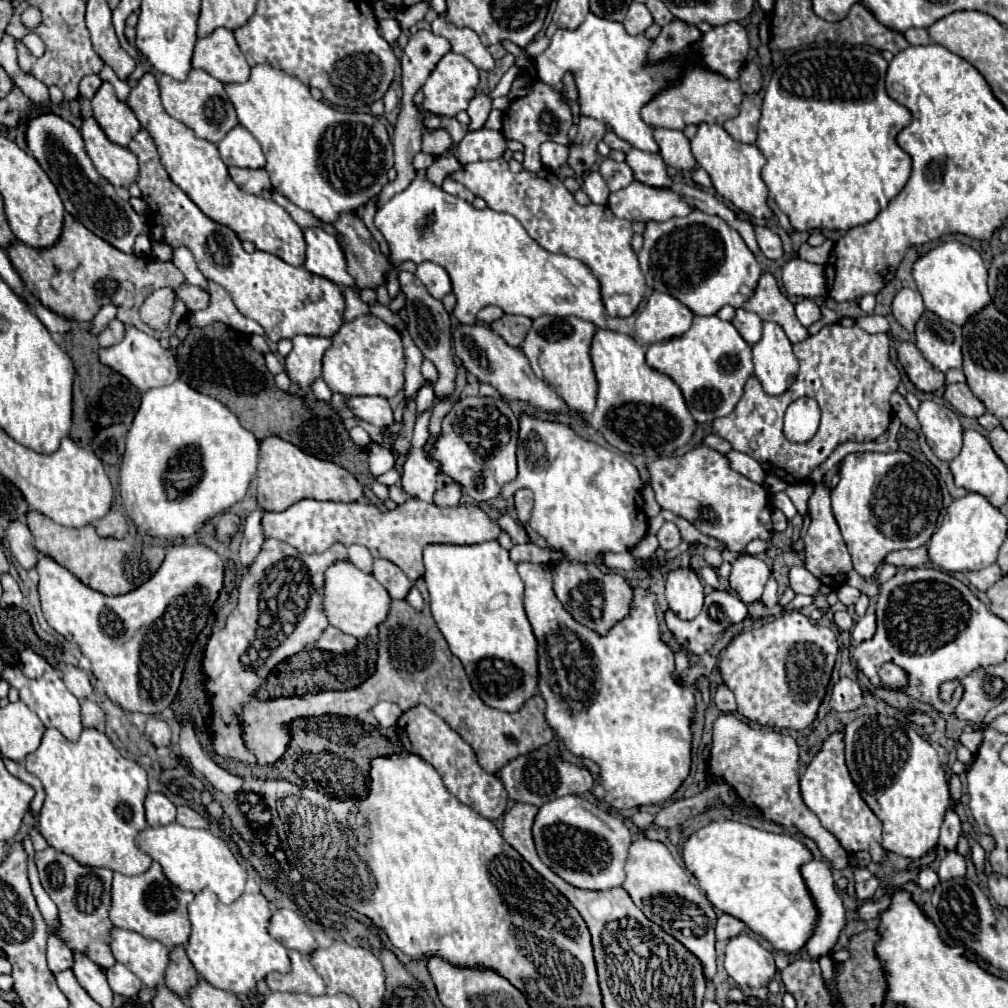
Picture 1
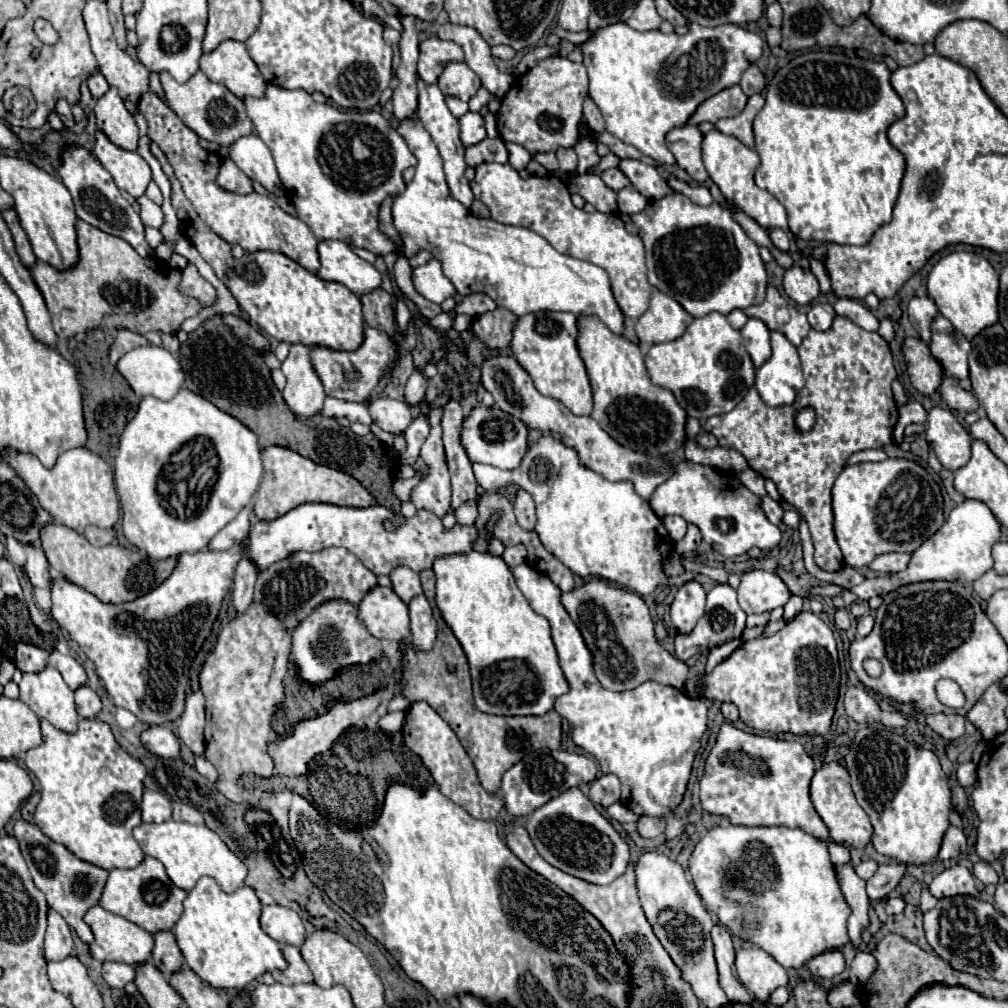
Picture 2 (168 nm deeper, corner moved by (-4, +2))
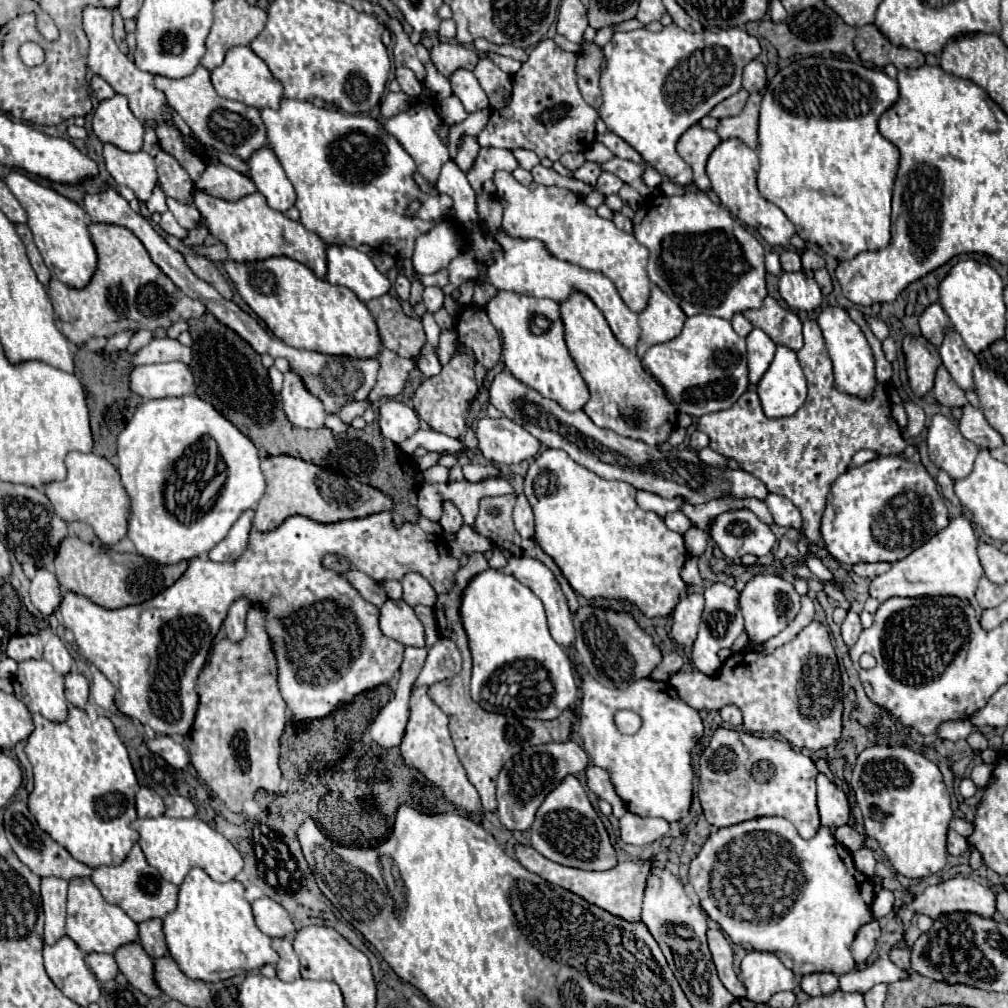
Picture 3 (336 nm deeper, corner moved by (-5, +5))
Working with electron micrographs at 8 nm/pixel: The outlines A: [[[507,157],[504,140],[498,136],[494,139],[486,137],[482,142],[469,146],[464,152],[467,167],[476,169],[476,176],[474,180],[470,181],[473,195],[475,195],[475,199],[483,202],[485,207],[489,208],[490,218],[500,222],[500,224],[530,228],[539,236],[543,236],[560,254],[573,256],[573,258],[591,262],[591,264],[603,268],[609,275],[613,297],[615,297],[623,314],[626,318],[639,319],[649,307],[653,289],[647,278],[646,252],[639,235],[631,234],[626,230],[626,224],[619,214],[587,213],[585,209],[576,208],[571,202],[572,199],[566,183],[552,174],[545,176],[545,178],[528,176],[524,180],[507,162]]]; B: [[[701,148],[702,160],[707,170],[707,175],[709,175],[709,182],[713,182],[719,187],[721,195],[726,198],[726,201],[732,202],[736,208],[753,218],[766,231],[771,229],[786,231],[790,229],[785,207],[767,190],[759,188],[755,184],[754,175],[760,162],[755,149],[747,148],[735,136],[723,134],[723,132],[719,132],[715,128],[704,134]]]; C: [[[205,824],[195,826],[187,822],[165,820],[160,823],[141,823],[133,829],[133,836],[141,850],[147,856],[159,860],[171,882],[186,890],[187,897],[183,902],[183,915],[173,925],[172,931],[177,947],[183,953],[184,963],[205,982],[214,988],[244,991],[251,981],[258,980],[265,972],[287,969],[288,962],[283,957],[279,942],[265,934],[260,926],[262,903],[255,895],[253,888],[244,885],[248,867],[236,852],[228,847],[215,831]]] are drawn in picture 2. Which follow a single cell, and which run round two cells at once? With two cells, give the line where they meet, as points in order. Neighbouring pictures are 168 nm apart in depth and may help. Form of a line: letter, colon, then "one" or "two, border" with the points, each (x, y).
A: two, border (507, 163), (483, 162), (475, 168)
B: one
C: two, border (243, 885), (234, 891), (227, 892), (212, 877), (203, 875), (188, 893)

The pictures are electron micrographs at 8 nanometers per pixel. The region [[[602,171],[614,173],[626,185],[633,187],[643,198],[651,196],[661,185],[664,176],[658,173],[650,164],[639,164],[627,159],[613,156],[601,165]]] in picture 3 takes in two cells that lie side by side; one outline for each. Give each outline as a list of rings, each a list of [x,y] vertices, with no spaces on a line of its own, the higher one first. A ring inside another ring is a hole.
[[[613,156],[610,160],[601,165],[602,171],[614,173],[619,179],[622,179],[626,185],[633,187],[637,193],[643,195],[643,198],[651,196],[654,189],[646,185],[643,176],[645,172],[645,164],[634,163],[627,159],[620,159],[620,157]]]
[[[645,164],[643,179],[648,187],[657,190],[658,186],[661,185],[664,176],[661,175],[661,173],[658,173],[658,171],[656,171],[656,169],[654,169],[650,164]]]

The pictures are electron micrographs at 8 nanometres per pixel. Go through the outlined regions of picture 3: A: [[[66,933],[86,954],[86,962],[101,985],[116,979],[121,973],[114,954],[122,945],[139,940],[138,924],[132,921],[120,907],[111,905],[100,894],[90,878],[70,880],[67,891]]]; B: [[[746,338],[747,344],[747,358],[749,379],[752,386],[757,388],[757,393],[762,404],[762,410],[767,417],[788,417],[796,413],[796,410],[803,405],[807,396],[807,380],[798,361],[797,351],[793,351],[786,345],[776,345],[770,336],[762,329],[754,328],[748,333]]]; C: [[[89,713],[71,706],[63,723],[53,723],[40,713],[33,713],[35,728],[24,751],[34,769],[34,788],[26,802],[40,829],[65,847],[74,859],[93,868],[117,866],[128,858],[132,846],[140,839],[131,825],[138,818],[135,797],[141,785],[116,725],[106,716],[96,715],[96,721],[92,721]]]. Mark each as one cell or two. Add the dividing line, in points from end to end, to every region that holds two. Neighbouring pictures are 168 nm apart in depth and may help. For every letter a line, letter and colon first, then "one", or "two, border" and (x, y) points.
A: two, border (86, 955), (92, 952), (103, 952), (113, 956)
B: two, border (777, 345), (767, 369), (754, 385)
C: one

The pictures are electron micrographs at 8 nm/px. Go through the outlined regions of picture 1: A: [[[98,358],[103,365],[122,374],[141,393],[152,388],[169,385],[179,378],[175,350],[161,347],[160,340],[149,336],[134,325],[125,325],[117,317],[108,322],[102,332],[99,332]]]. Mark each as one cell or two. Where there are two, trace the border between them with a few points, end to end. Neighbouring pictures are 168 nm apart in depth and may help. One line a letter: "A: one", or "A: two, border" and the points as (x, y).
A: two, border (126, 325), (119, 341), (113, 345), (100, 347)

